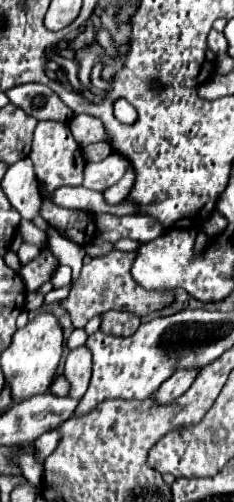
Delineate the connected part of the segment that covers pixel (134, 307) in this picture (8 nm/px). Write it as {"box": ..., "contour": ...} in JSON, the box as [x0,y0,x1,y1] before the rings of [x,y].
{"box":[61,250,175,328],"contour":[[[111,250],[107,256],[93,258],[89,264],[83,266],[79,280],[73,282],[69,298],[65,302],[61,302],[63,308],[71,314],[71,322],[75,328],[83,328],[93,316],[99,316],[109,310],[121,310],[121,312],[145,316],[149,312],[157,312],[175,302],[173,290],[145,290],[133,280],[131,266],[133,266],[135,258],[137,258],[135,252]]]}

